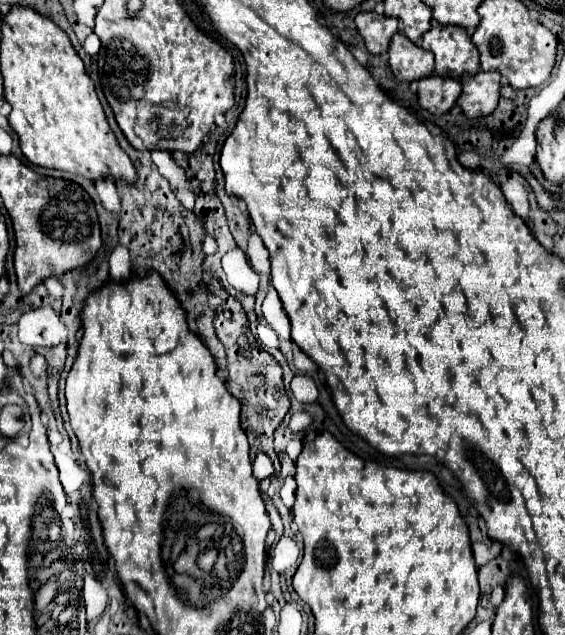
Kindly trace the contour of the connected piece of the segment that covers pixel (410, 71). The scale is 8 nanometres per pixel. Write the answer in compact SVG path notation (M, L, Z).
M396 32L390 42L388 64L398 80L420 80L434 72L434 54L416 46L402 32Z

